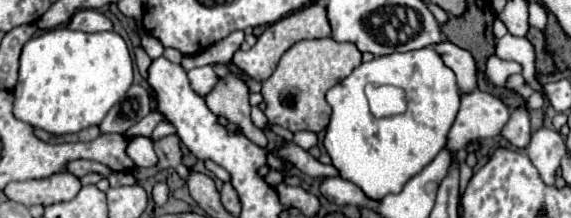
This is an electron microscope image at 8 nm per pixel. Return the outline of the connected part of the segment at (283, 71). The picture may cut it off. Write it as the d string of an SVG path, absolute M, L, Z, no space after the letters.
M333 38L297 42L281 56L271 78L263 82L261 94L267 104L265 114L269 122L279 124L291 132L309 130L319 134L327 128L331 116L331 106L325 100L327 90L339 84L359 64L361 52L355 44L339 44Z

